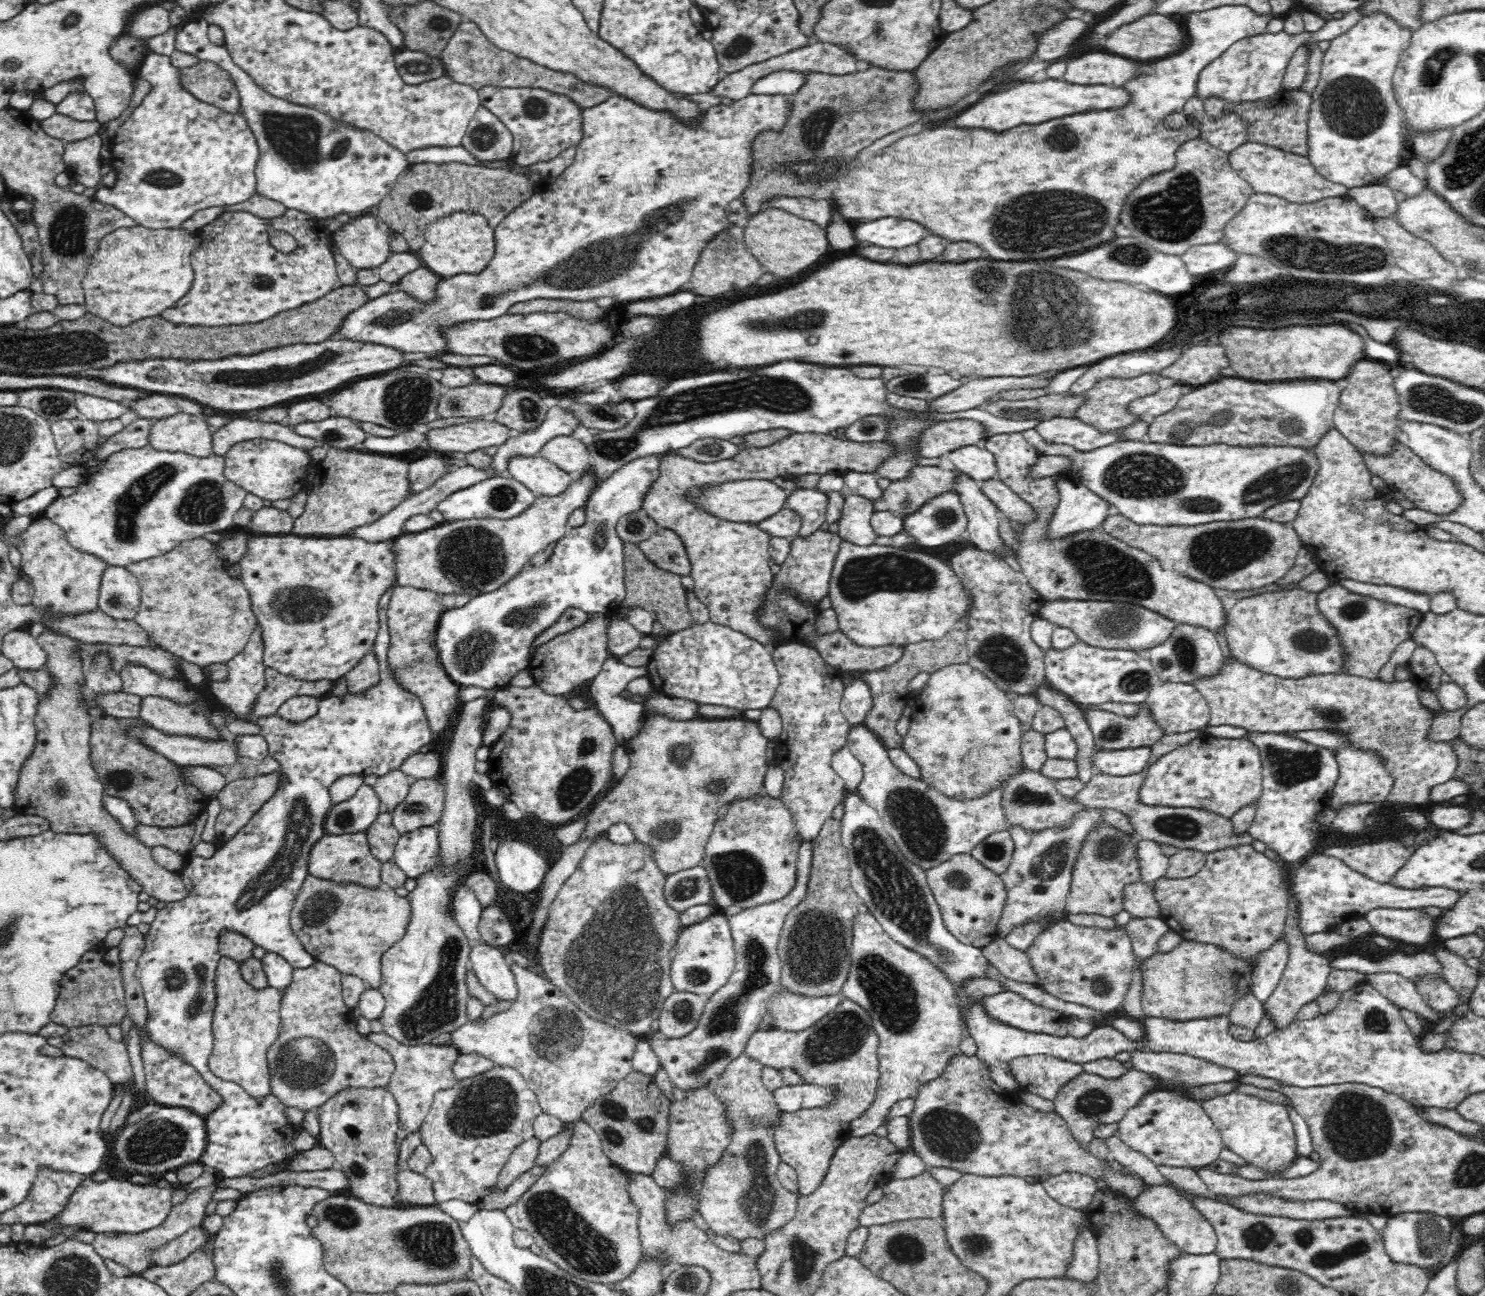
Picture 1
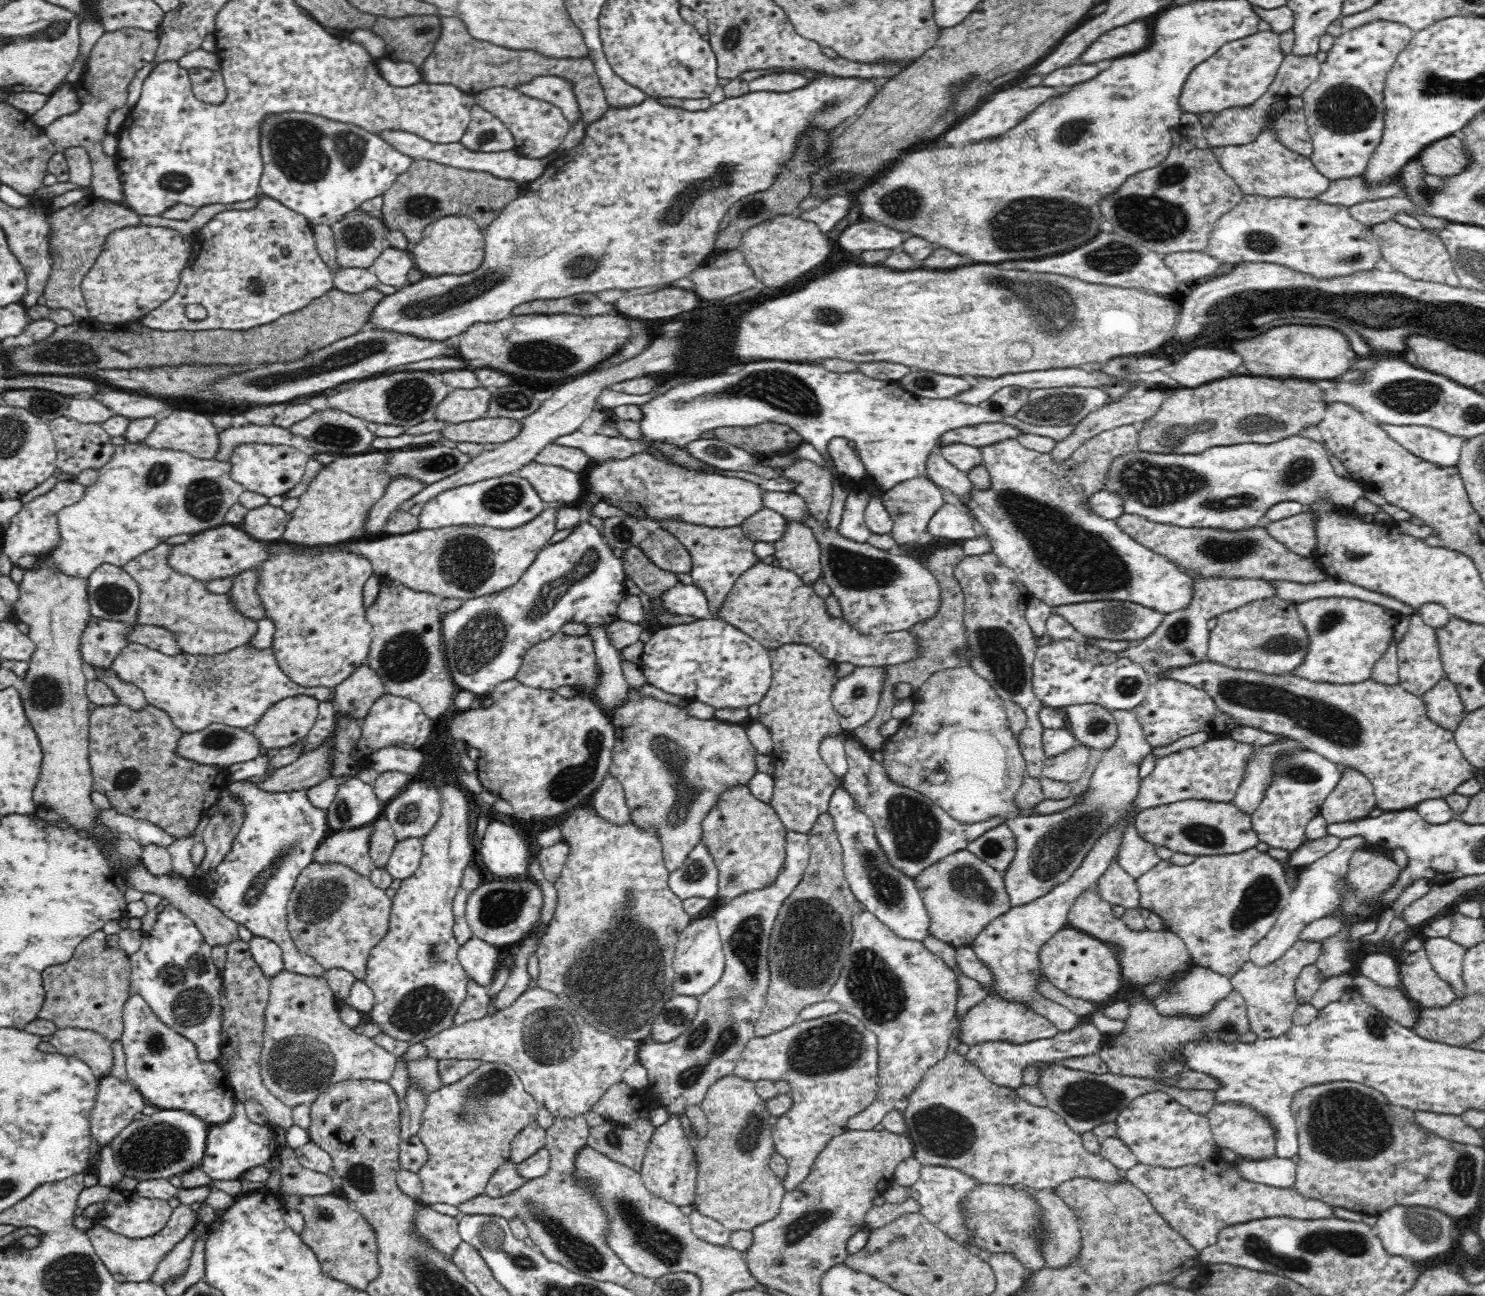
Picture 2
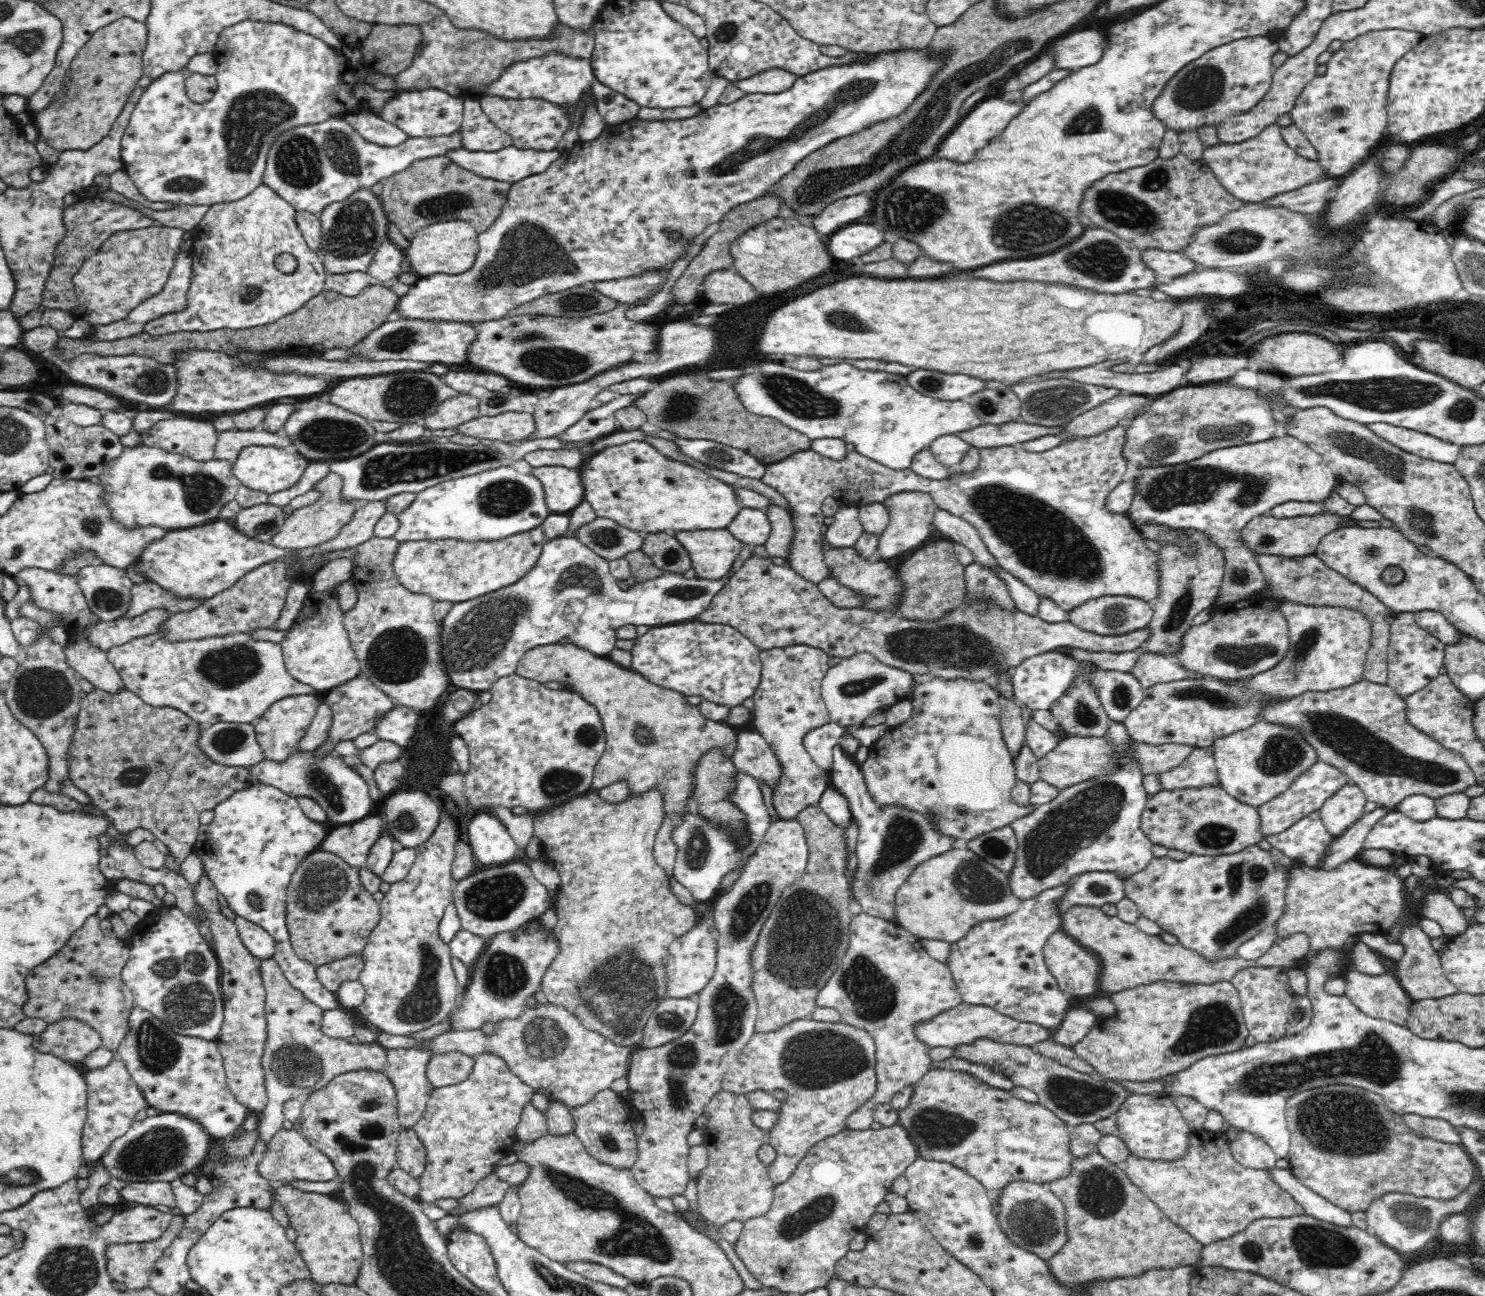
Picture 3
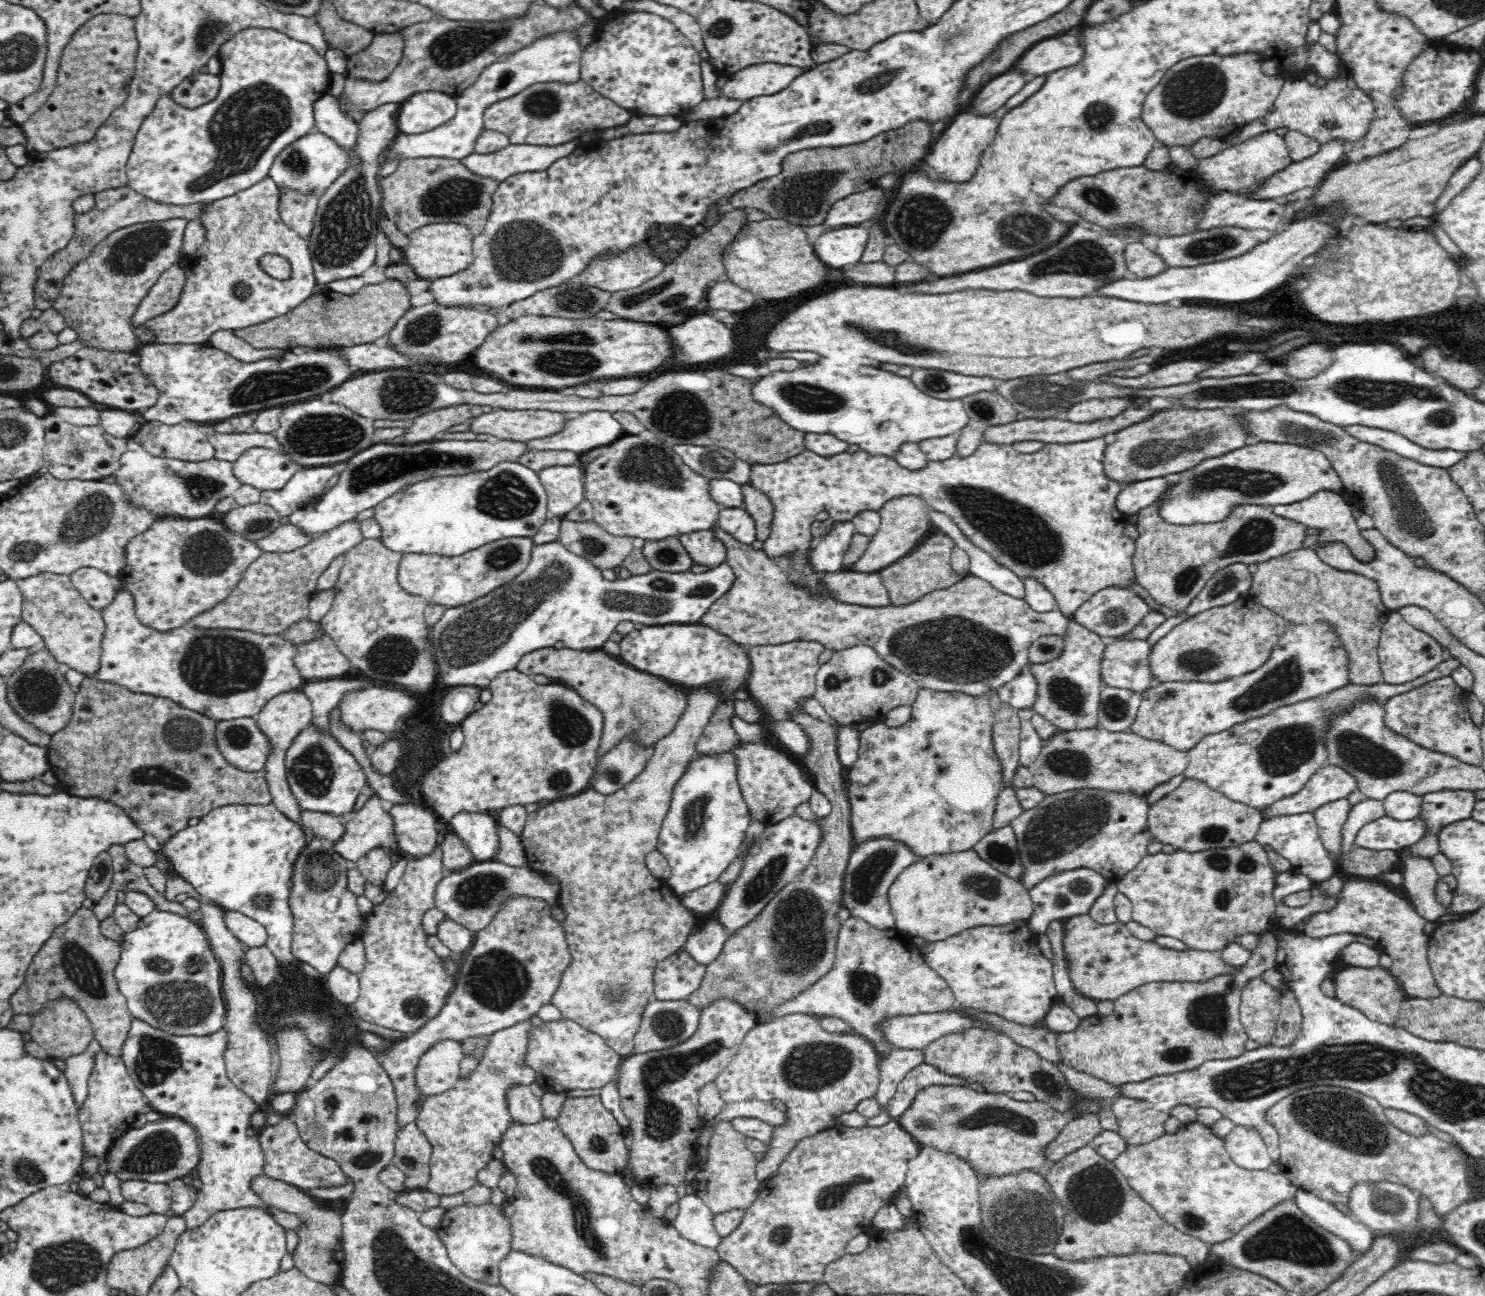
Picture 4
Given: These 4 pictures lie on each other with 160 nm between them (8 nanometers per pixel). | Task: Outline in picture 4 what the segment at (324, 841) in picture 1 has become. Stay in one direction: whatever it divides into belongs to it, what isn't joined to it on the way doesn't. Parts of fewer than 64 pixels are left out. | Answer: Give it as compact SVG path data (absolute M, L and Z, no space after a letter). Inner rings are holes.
M372 795L368 802L344 825L344 834L333 843L334 850L346 860L356 862L367 852L387 848L396 857L403 856L392 829L392 817L385 802Z

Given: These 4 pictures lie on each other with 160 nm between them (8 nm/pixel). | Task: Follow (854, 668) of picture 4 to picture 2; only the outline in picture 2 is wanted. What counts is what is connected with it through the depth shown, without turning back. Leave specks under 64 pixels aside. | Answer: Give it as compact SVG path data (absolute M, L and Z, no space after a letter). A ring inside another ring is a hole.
M857 667L834 685L831 701L844 732L866 725L874 716L884 678L882 667Z

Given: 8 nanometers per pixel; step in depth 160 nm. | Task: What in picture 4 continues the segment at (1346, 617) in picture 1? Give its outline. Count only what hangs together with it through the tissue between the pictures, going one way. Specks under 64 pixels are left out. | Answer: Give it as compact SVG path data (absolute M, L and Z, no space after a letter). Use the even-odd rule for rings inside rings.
M1309 619L1300 624L1287 623L1286 632L1272 649L1270 658L1258 670L1220 682L1161 682L1143 691L1140 708L1129 731L1187 753L1209 734L1230 730L1232 726L1264 716L1281 706L1320 697L1348 685L1352 685L1349 679L1349 654L1337 633L1337 628L1325 620Z

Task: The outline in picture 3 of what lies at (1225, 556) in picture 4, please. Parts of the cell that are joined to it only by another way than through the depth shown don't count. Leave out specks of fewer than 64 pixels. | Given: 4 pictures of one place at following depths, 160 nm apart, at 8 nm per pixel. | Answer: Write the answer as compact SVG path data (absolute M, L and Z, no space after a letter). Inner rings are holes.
M1321 508L1318 514L1312 517L1274 518L1266 514L1248 522L1248 526L1242 529L1241 536L1253 553L1275 554L1276 556L1292 558L1305 557L1315 554L1317 546L1324 536L1334 530L1354 527L1357 522L1360 521L1353 520L1350 517L1340 517L1340 515L1334 515L1331 512L1323 512ZM1188 530L1189 538L1197 544L1197 555L1184 555L1176 547L1164 543L1160 550L1159 571L1162 582L1160 582L1160 596L1152 604L1153 617L1150 621L1150 636L1144 644L1130 652L1099 653L1080 648L1057 648L1056 651L1064 652L1071 657L1082 661L1093 662L1100 668L1108 670L1121 670L1128 672L1137 663L1137 660L1146 653L1158 655L1177 654L1183 649L1183 638L1194 626L1194 617L1206 608L1216 608L1217 600L1222 596L1222 580L1224 580L1225 558L1222 549L1210 541L1210 537L1202 531Z

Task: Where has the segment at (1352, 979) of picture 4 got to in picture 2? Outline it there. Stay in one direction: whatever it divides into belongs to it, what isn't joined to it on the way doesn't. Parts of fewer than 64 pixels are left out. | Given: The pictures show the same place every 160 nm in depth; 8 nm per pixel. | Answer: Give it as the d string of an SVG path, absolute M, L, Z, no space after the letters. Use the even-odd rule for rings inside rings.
M1357 975L1354 979L1354 991L1362 995L1362 1000L1379 1010L1384 1016L1399 1022L1409 1029L1414 1028L1418 1020L1418 1012L1404 992L1383 988L1378 983Z

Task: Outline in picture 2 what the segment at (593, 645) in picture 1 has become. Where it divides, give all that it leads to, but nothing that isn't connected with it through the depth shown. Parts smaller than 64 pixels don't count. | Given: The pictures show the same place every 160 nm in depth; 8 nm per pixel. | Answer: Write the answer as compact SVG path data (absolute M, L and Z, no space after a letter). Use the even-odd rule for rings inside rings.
M561 631L532 646L525 654L515 679L532 688L553 690L560 686L584 686L590 692L598 682L599 664L591 634L574 636Z

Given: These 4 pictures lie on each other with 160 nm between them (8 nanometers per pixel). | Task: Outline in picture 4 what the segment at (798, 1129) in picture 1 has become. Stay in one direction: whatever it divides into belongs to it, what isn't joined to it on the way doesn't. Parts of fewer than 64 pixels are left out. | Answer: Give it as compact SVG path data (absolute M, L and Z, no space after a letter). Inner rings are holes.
M786 1014L769 1023L757 1024L750 1030L734 1055L732 1063L716 1078L715 1083L726 1104L744 1100L782 1100L786 1105L784 1122L772 1134L768 1150L764 1156L760 1156L756 1165L757 1179L765 1181L775 1177L783 1160L802 1139L816 1136L819 1132L838 1125L842 1114L857 1110L860 1102L874 1097L880 1082L879 1062L870 1039L856 1032L828 1032L818 1022L817 1015Z

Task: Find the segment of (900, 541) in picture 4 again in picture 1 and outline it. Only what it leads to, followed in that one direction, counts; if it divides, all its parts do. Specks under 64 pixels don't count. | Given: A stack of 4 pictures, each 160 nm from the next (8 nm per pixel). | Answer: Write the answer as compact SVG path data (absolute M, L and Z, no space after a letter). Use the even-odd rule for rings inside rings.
M916 466L907 478L892 481L884 496L873 503L874 511L889 511L898 517L915 512L926 500L954 491L957 473L939 466Z

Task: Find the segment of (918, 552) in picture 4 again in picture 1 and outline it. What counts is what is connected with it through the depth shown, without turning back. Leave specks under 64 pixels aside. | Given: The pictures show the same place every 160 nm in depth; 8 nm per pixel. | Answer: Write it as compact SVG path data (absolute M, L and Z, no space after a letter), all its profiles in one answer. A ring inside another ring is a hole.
M960 619L952 632L944 638L906 645L898 662L877 671L861 673L860 678L868 685L873 700L865 722L868 729L872 729L881 738L886 748L903 748L904 735L898 733L896 726L902 714L902 696L911 691L910 682L922 672L933 673L953 663L969 662L966 633L968 628L967 619Z

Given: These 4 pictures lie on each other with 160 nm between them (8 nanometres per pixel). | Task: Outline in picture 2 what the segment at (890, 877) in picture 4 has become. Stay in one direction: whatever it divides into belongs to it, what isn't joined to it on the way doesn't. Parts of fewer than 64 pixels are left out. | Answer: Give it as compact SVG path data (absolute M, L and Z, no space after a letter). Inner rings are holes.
M849 733L845 738L845 751L849 769L842 778L841 786L872 819L877 841L892 866L910 878L915 878L941 858L966 850L970 842L980 838L991 828L1006 824L1008 820L1006 816L992 816L984 822L960 822L921 792L896 784L885 772L883 763L876 761L871 751Z

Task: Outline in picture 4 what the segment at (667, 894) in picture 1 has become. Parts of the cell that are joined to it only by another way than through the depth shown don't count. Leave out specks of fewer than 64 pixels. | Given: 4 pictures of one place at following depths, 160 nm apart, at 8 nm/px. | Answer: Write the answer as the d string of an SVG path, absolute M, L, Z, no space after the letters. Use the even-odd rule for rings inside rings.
M733 751L702 755L696 762L690 763L672 789L671 805L659 832L657 850L664 854L671 870L665 880L667 886L676 895L683 895L718 881L720 875L739 857L751 820L750 809L737 781Z

